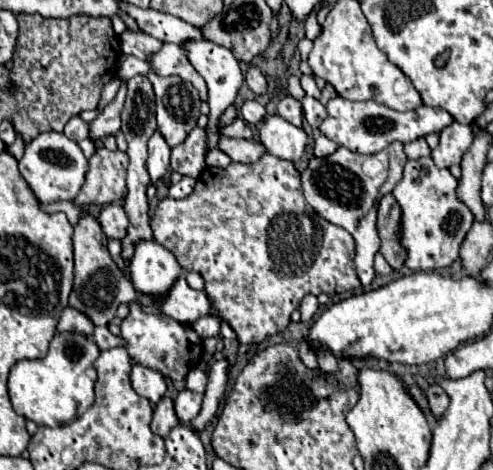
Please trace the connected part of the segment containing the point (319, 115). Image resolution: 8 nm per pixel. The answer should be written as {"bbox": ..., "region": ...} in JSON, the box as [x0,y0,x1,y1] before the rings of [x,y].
{"bbox":[300,96,328,130],"region":[[[304,96],[304,98],[300,100],[300,104],[302,104],[304,118],[306,118],[308,124],[316,130],[316,128],[320,126],[320,122],[328,116],[328,114],[326,114],[326,106],[324,106],[320,100],[310,98],[310,96]]]}

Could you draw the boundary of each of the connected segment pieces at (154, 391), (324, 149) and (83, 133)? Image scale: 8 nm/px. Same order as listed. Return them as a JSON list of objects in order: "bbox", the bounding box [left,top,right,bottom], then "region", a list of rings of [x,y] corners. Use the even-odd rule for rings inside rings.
[{"bbox":[130,366,166,402],"region":[[[132,366],[130,378],[132,378],[132,388],[140,396],[148,398],[150,402],[158,402],[164,396],[164,392],[166,392],[166,380],[164,380],[164,376],[158,374],[158,372],[154,372],[154,370],[150,370],[150,368]]]},{"bbox":[314,134,338,156],"region":[[[320,134],[316,140],[314,140],[314,156],[330,156],[338,146],[328,140],[324,134]]]},{"bbox":[64,116,90,142],"region":[[[74,116],[68,120],[64,134],[74,142],[82,142],[82,140],[90,138],[90,124],[86,120],[82,120],[80,116]]]}]

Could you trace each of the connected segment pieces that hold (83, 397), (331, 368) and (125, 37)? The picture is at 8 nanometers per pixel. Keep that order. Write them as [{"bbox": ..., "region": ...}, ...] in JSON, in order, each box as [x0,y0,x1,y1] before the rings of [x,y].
[{"bbox":[8,332,98,428],"region":[[[78,332],[56,334],[44,358],[20,360],[12,366],[8,392],[14,410],[26,420],[36,422],[38,426],[54,428],[68,424],[78,414],[78,408],[86,410],[94,402],[96,370],[92,362],[98,358],[98,354],[98,346],[88,336],[82,336]]]},{"bbox":[316,348,336,372],"region":[[[316,348],[316,358],[318,358],[318,366],[324,370],[324,372],[336,372],[336,356],[330,354],[328,350],[324,348]]]},{"bbox":[120,28,162,60],"region":[[[128,28],[120,34],[120,44],[122,44],[124,54],[132,54],[132,56],[136,56],[140,60],[146,60],[148,54],[158,52],[160,46],[162,46],[160,40],[144,34],[144,32],[128,30]]]}]

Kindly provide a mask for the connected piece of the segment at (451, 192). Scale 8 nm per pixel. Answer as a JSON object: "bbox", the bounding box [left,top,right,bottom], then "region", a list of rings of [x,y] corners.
{"bbox":[392,158,474,270],"region":[[[432,158],[408,160],[402,180],[392,190],[396,202],[402,206],[402,246],[408,250],[406,266],[410,270],[438,270],[450,266],[460,258],[458,250],[464,242],[474,218],[468,206],[456,198],[458,180],[450,170],[440,170]]]}

